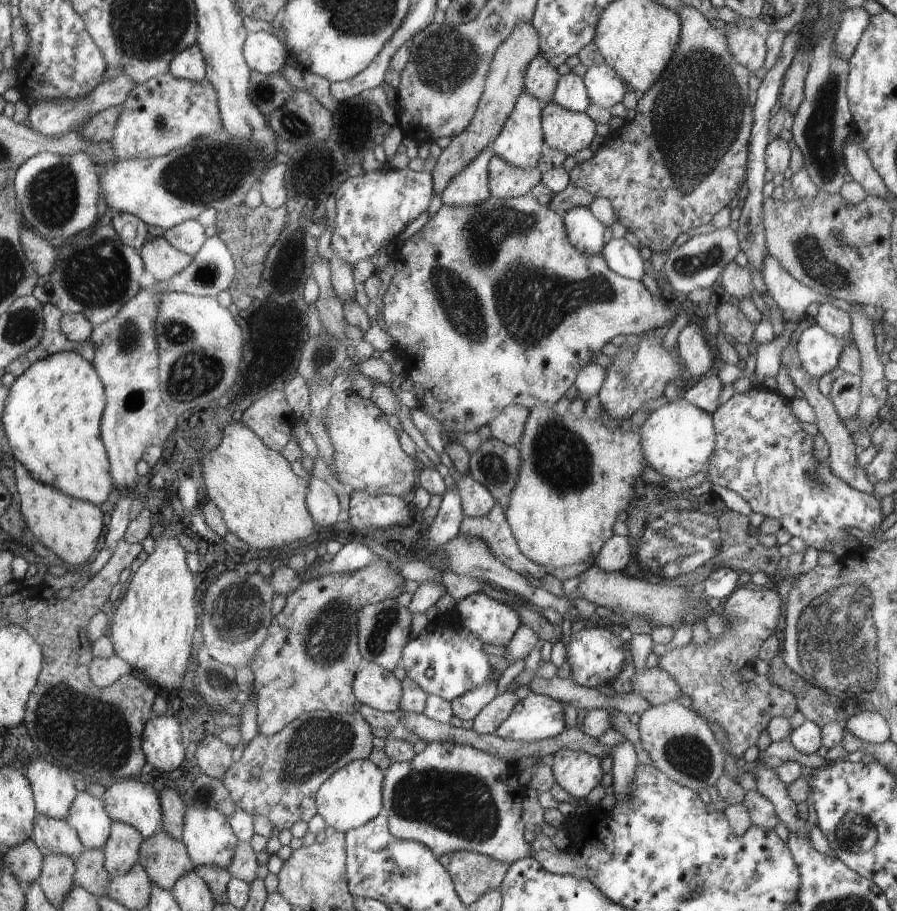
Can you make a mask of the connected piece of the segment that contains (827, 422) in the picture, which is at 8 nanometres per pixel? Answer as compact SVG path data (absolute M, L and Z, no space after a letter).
M786 343L786 345L787 347L782 350L781 360L784 362L786 370L790 372L793 383L802 390L804 398L806 398L810 406L814 408L817 430L825 436L826 442L829 443L829 455L827 458L828 468L834 470L834 474L840 476L840 480L844 480L846 484L854 486L856 490L862 490L863 493L876 496L876 493L874 492L874 483L868 480L865 466L861 466L857 462L859 453L856 450L856 446L854 446L854 440L852 440L851 433L848 432L848 428L842 420L840 420L840 416L836 414L836 409L834 408L832 401L828 396L820 393L820 390L818 390L818 380L812 378L812 376L808 374L808 371L804 370L802 360L800 360L800 356L798 356L798 351L796 350L796 345L792 346L792 344L789 343Z

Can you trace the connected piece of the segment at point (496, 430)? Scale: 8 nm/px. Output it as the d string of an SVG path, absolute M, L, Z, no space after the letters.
M522 405L506 406L498 418L488 422L492 437L507 445L519 445L525 424L529 421L530 409Z

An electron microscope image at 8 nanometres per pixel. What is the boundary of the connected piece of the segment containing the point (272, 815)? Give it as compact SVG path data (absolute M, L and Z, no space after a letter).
M328 711L306 712L298 720L286 725L280 733L272 736L258 733L258 736L248 743L240 760L232 763L232 766L226 770L221 781L226 785L236 809L244 810L250 816L265 816L280 831L284 828L291 829L296 822L308 822L316 814L317 802L314 802L314 796L316 792L320 792L318 790L321 788L320 784L324 785L332 774L336 774L346 764L375 756L376 741L372 735L372 727L359 712L354 714Z

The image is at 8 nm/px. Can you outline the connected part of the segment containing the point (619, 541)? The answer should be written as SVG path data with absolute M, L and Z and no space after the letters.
M614 535L614 538L606 540L606 545L602 546L602 550L591 564L604 572L625 570L629 562L634 559L633 548L634 544L629 537Z

